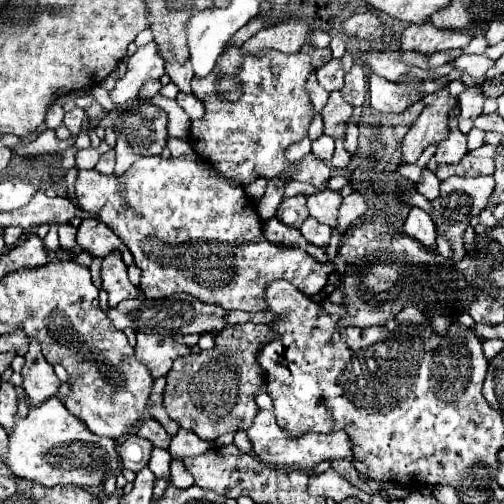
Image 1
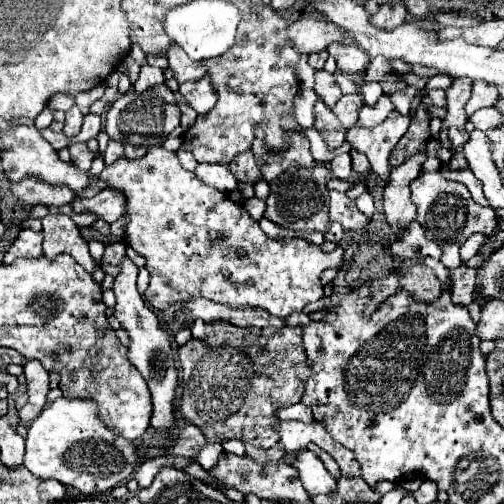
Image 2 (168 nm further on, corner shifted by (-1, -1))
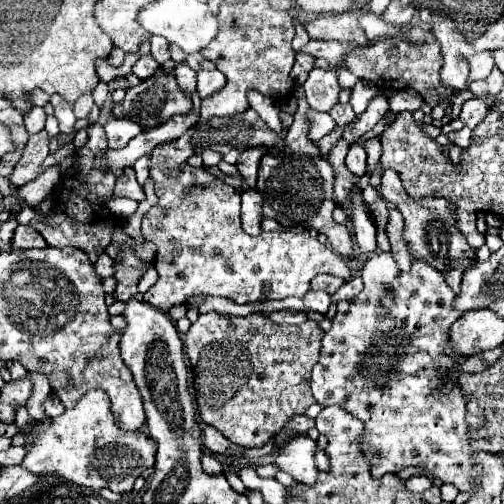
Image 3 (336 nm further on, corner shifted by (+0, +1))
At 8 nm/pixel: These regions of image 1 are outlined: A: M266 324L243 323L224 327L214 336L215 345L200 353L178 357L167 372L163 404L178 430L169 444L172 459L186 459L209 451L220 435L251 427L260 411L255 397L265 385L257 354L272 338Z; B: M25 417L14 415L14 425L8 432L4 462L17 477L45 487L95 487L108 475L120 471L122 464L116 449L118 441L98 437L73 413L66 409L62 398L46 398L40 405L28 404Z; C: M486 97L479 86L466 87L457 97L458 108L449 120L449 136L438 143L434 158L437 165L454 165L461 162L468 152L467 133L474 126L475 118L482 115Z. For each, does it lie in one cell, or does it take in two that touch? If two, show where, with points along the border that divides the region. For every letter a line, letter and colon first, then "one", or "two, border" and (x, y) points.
A: two, border (178, 428), (182, 427), (192, 430), (200, 438), (213, 444)
B: one
C: two, border (457, 110), (455, 117), (457, 127), (465, 135)

